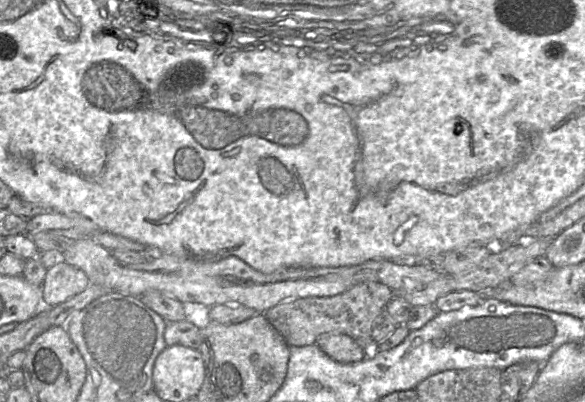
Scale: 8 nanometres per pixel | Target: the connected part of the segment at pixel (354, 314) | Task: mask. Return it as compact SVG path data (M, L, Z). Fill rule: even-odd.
M363 282L332 296L311 296L287 300L268 309L263 314L283 336L289 346L308 346L326 333L346 334L364 350L366 357L372 356L372 329L376 318L393 298L393 292L379 282Z

